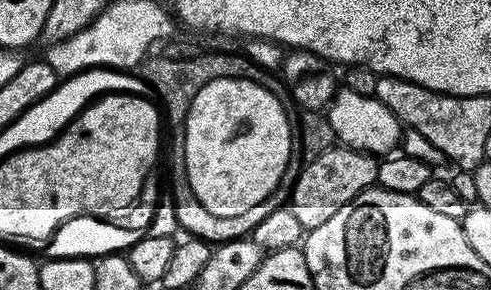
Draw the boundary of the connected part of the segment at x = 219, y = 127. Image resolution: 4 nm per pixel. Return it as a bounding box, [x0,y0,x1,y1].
[185,79,295,217]

